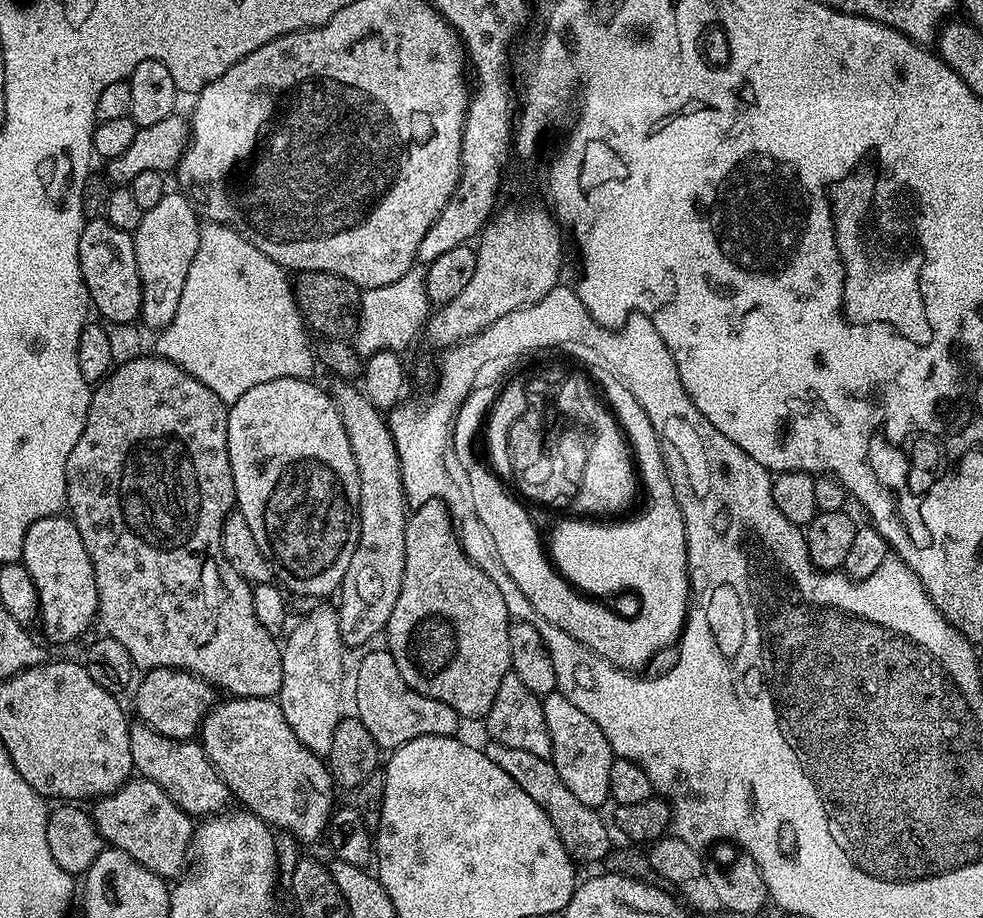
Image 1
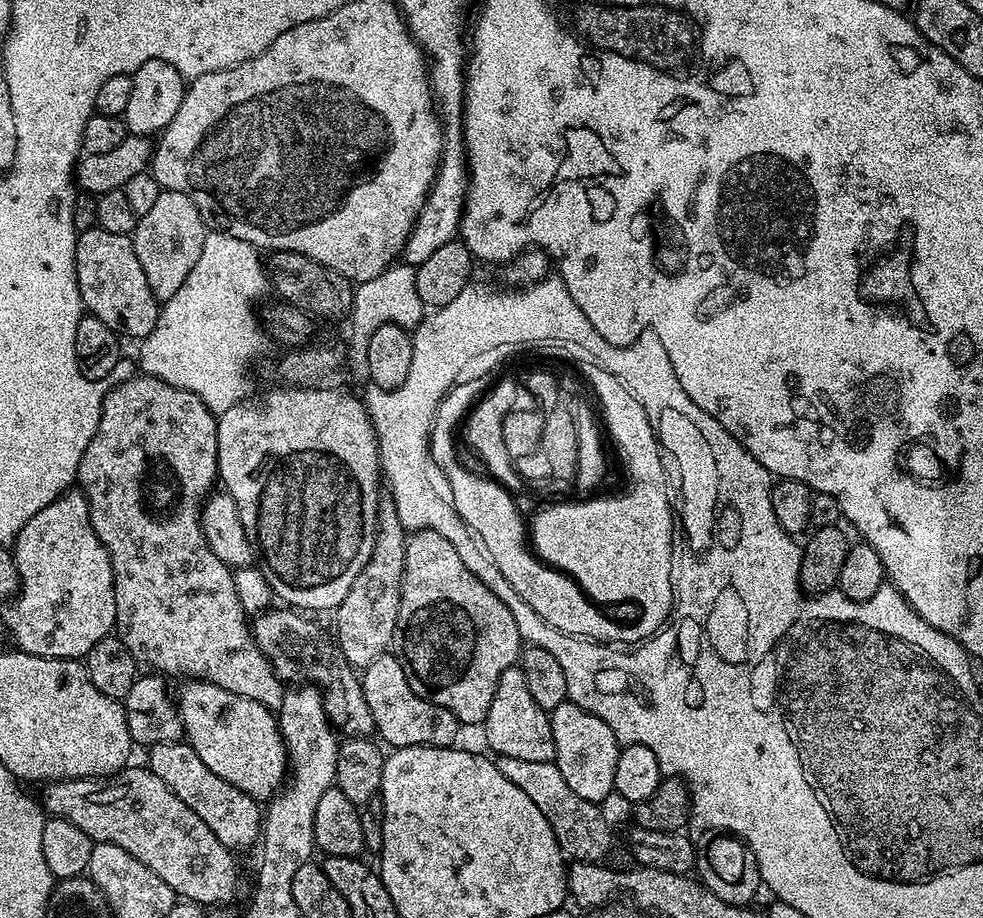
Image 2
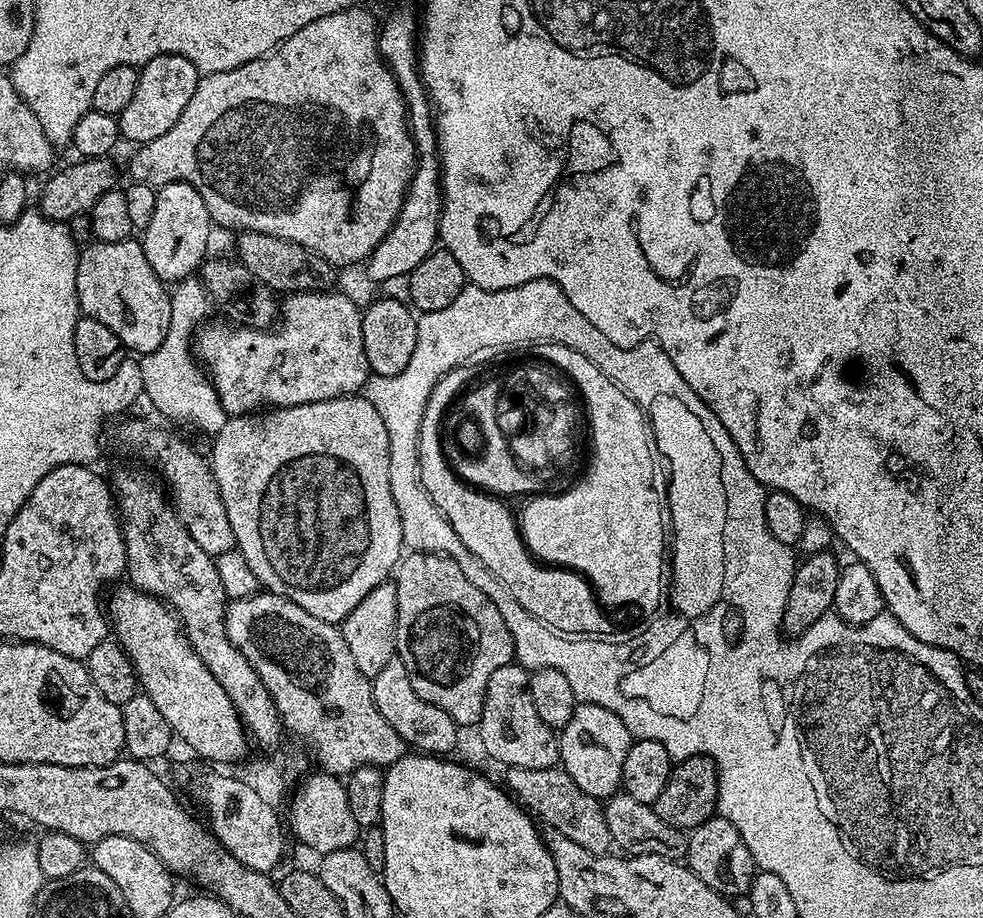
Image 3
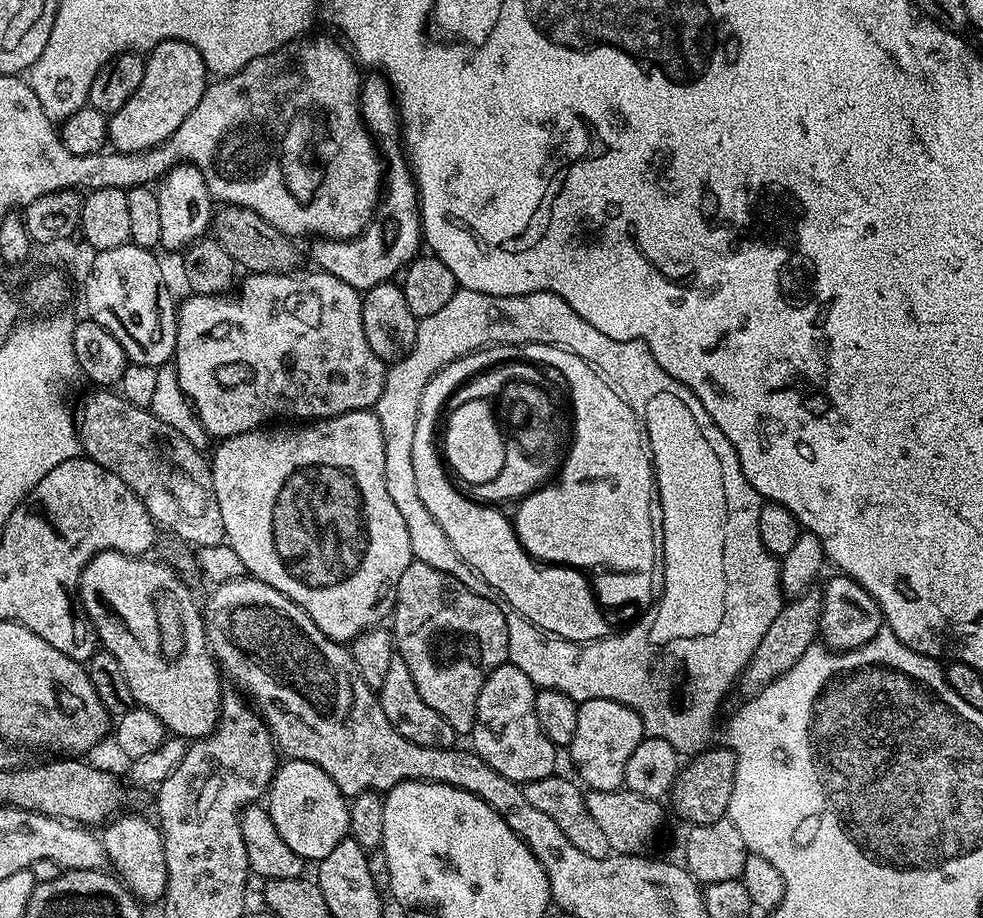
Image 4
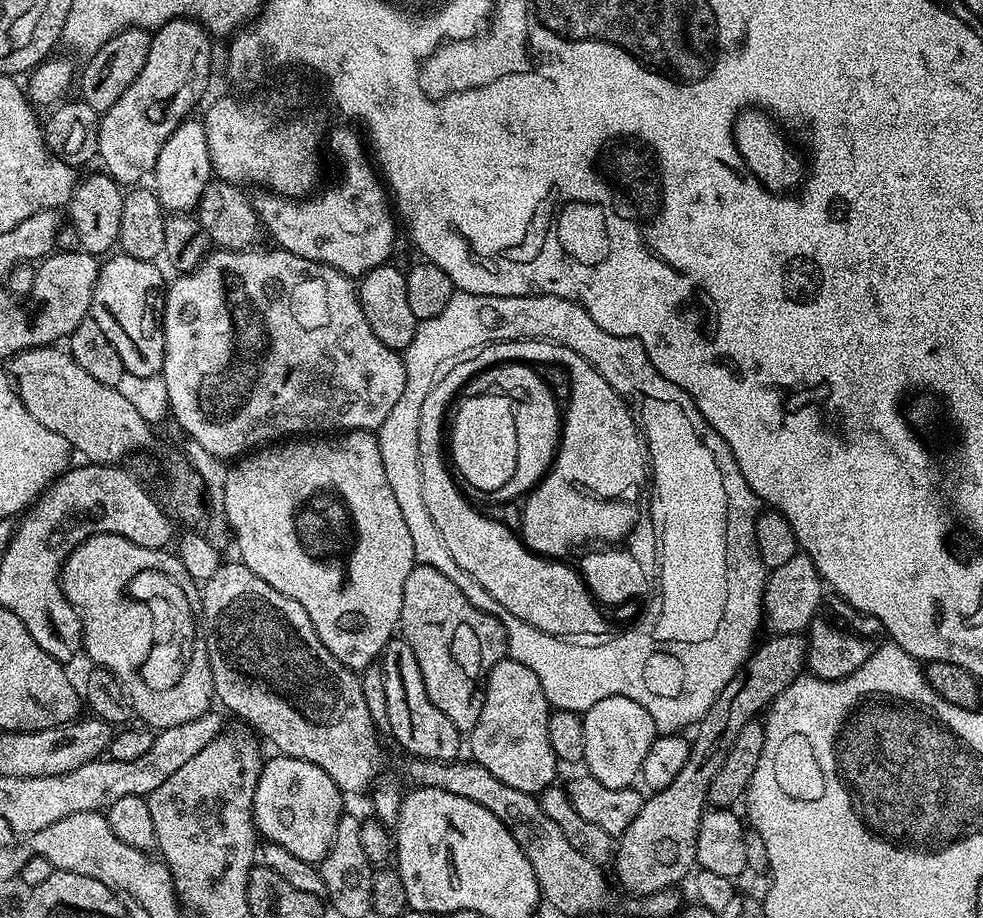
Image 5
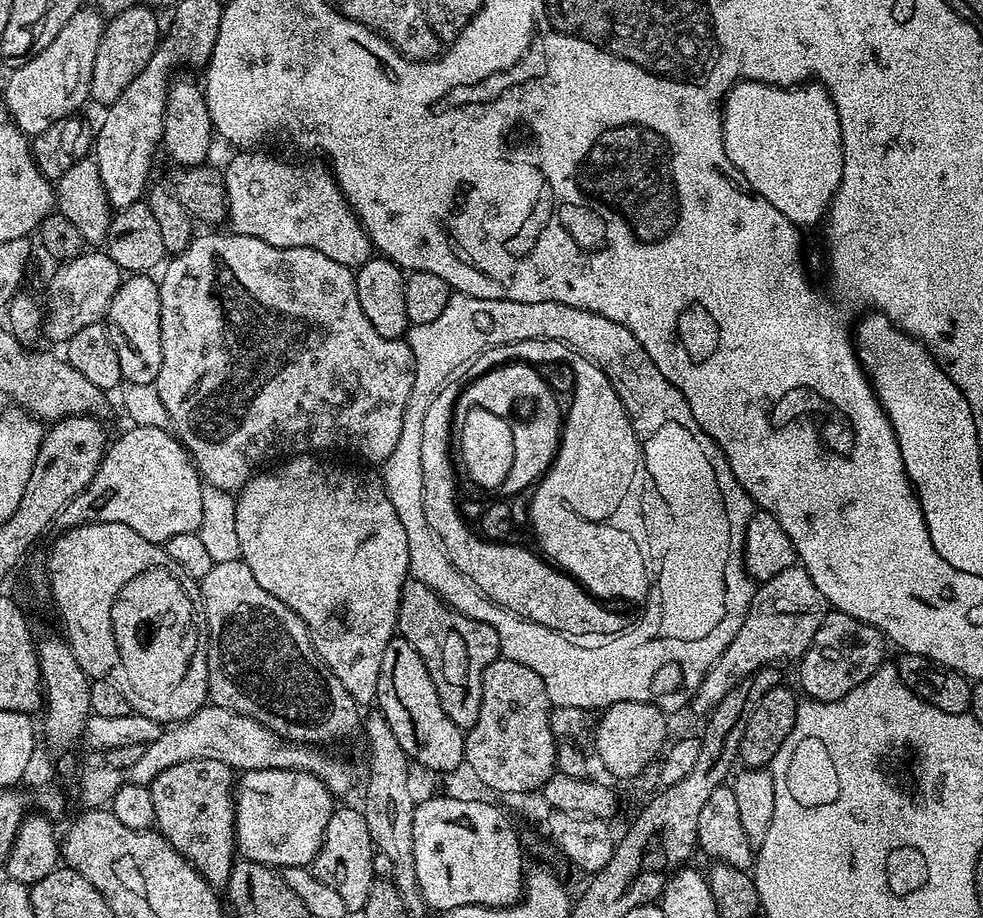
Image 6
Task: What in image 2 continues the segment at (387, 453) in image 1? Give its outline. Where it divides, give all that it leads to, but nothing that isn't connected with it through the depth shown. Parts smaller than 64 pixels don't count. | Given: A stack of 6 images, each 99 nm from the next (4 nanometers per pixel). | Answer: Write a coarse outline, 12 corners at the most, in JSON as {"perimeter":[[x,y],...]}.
{"perimeter":[[381,499],[374,550],[334,612],[353,669],[389,651],[406,533]]}

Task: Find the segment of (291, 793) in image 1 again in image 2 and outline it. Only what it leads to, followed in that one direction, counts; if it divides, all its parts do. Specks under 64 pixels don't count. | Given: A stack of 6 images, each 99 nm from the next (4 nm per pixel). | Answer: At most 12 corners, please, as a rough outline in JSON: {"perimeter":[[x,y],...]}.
{"perimeter":[[222,686],[178,692],[183,739],[267,802],[290,769],[277,713]]}

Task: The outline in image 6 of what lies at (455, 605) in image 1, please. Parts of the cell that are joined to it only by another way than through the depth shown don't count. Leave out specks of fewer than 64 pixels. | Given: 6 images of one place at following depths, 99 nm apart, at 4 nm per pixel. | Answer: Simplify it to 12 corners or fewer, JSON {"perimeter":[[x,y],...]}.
{"perimeter":[[404,583],[399,635],[418,650],[442,710],[478,722],[494,626]]}

